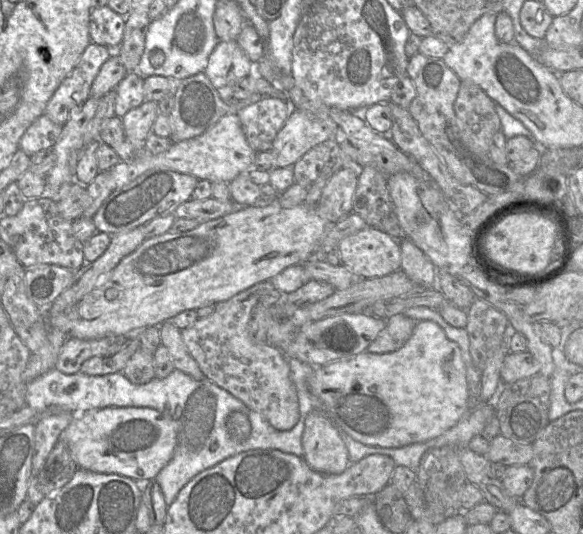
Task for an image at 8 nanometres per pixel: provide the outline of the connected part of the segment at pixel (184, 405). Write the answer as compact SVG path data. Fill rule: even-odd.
M289 358L290 377L295 386L300 417L290 430L273 428L261 414L249 409L241 400L209 379L196 380L181 370L174 369L165 378L153 378L145 384L132 383L122 372L88 375L82 372L65 374L56 368L32 380L26 388L26 403L35 409L61 408L74 415L104 407L150 407L168 416L176 425L177 445L169 463L155 477L167 505L198 473L241 452L254 449L275 449L304 456L302 435L305 418L312 411L323 411L322 403L310 391L308 380L315 367L296 358ZM234 412L245 414L251 424L251 433L245 440L235 440L228 430L228 419Z

